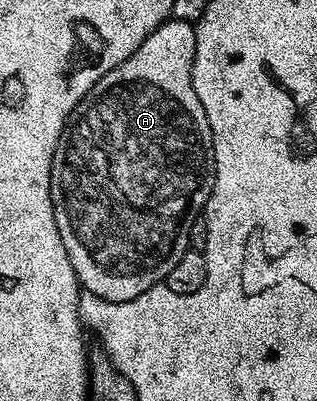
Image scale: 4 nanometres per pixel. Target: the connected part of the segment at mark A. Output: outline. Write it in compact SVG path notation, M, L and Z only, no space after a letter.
M168 20L124 60L108 76L104 76L80 100L80 104L70 114L58 147L52 160L50 169L50 195L56 216L56 228L60 228L60 240L68 252L68 260L72 260L72 268L78 277L79 287L85 293L95 294L109 302L127 302L144 292L148 288L159 285L172 272L176 260L184 256L184 252L191 245L190 229L194 226L194 218L190 210L205 211L206 202L210 199L212 184L214 183L214 149L212 148L212 128L208 128L208 116L204 116L204 104L196 97L196 88L192 88L192 64L196 52L196 32L194 26L188 22Z

